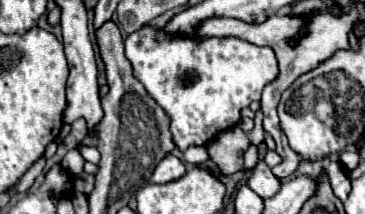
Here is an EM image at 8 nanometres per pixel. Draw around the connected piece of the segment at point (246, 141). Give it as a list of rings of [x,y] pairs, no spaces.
[[[263,112],[255,114],[255,128],[251,132],[243,132],[241,128],[229,128],[221,132],[213,142],[207,144],[211,160],[221,168],[221,174],[233,174],[243,170],[243,154],[245,150],[255,144],[263,142]]]

